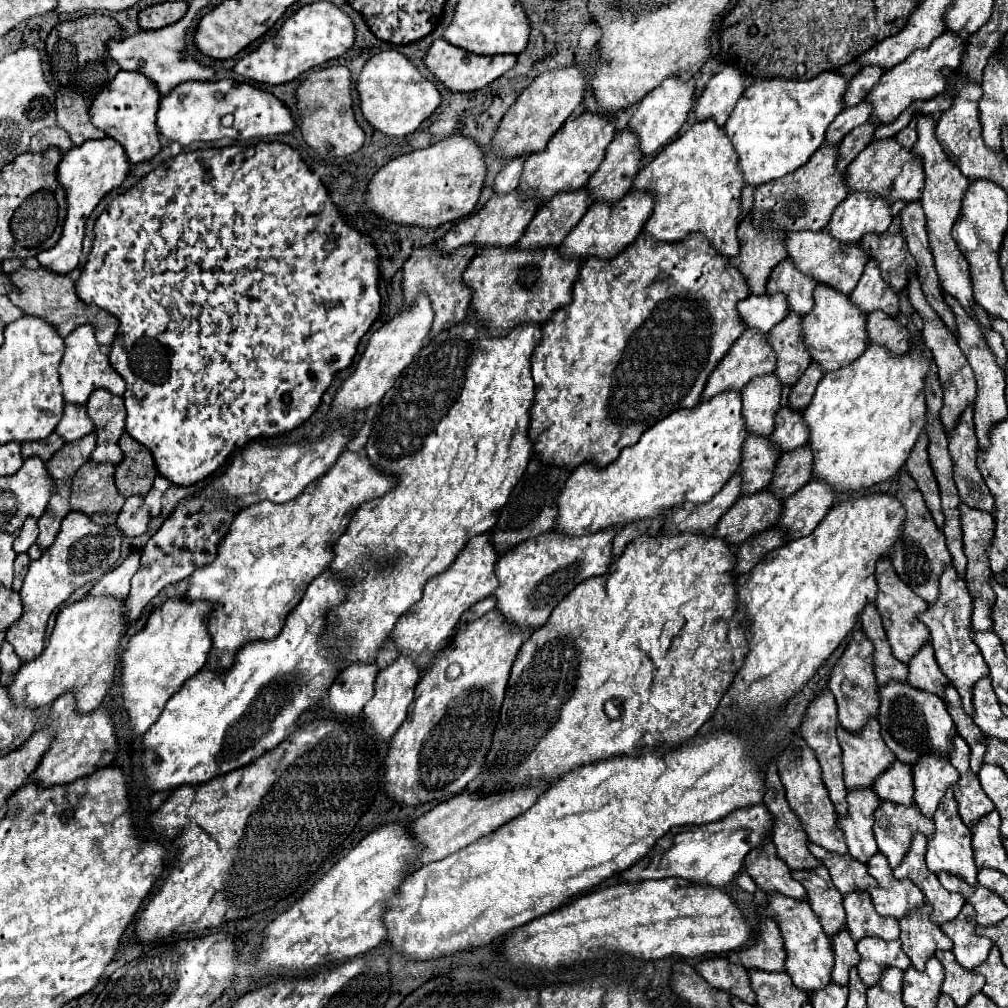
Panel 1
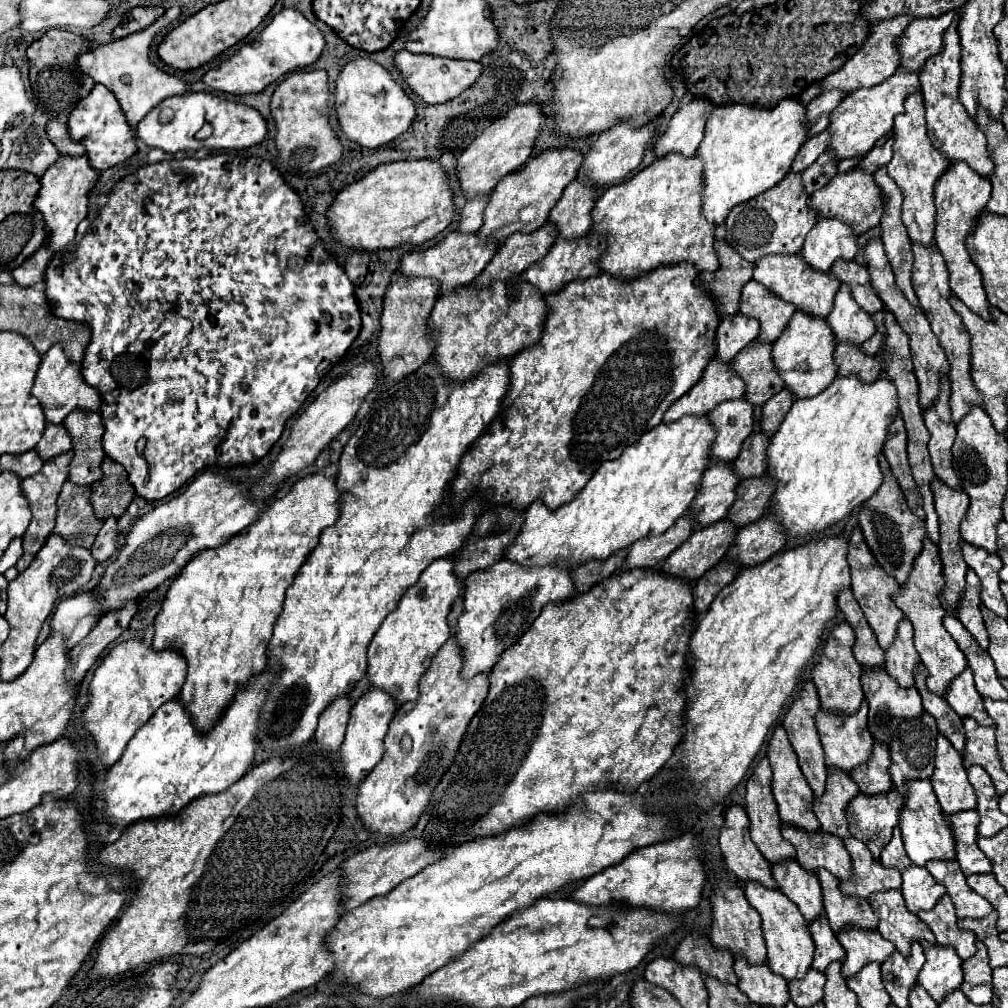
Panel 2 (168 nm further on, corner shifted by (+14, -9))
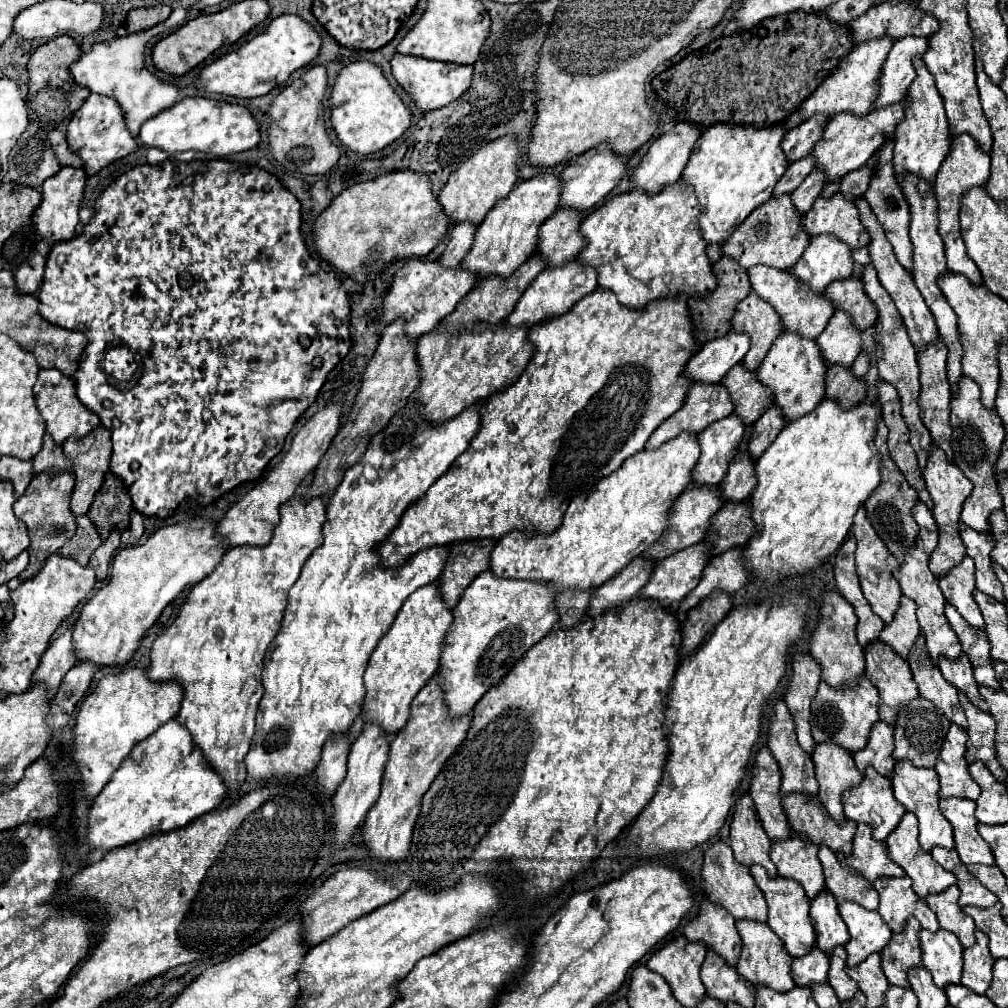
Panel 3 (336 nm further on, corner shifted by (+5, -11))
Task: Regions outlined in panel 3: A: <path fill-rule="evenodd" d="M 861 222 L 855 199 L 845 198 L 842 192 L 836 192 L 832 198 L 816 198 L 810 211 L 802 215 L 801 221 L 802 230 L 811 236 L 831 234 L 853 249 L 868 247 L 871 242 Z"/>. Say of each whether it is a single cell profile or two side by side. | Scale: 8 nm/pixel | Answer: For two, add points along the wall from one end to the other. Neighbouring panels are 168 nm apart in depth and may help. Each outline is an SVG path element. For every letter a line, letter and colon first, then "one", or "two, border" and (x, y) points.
A: one

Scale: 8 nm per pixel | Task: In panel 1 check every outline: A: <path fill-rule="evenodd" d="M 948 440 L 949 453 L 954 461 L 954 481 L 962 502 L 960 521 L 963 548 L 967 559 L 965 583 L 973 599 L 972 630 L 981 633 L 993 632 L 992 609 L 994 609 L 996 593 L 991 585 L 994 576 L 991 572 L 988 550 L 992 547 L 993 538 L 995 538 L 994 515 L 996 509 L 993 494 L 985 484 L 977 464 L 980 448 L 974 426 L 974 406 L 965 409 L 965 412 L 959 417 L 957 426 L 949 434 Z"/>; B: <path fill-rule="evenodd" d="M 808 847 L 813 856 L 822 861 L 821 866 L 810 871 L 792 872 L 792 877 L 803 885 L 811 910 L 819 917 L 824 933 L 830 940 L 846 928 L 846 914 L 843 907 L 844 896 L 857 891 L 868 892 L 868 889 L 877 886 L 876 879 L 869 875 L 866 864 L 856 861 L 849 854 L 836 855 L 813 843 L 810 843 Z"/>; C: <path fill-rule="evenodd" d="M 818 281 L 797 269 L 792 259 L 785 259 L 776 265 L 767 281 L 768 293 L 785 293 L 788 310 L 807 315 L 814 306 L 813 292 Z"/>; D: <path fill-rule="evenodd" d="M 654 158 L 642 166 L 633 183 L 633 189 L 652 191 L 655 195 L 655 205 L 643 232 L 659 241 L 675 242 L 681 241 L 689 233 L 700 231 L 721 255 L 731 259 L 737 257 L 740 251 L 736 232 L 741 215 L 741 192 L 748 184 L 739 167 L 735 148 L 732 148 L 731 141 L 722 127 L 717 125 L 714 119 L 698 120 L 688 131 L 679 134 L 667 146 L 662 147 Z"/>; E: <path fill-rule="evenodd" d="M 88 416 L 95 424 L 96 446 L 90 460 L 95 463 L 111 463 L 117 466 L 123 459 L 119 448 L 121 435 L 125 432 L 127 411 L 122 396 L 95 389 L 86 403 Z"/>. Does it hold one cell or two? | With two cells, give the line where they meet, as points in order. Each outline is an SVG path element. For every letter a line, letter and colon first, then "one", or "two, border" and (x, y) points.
A: two, border (962, 504), (986, 510), (993, 516)
B: two, border (821, 864), (826, 868), (833, 886), (843, 896)
C: one
D: one
E: one

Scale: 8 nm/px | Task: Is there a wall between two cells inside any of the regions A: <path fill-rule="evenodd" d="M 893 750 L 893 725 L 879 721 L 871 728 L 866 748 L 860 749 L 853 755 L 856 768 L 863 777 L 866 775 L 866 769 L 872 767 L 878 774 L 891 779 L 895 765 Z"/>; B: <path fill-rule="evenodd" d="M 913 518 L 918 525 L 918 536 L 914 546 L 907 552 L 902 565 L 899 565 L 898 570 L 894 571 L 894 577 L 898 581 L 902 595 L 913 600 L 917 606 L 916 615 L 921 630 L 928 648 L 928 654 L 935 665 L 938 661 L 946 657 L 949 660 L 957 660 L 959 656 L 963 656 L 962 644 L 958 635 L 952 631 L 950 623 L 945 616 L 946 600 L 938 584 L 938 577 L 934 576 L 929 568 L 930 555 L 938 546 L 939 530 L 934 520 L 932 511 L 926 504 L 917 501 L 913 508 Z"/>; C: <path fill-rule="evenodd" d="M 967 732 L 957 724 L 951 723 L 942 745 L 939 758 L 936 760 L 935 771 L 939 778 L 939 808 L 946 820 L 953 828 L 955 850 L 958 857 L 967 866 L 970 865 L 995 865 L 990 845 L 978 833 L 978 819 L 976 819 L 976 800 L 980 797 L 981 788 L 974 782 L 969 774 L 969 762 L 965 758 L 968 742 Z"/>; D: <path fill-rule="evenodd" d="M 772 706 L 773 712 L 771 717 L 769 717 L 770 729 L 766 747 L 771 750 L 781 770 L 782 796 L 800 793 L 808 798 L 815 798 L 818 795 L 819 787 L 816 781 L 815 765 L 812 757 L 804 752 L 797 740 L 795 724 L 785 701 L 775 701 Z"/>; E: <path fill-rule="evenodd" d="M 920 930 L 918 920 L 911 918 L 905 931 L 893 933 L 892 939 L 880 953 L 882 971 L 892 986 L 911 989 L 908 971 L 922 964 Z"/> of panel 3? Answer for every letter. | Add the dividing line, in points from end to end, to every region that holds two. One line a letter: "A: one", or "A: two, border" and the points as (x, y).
A: one
B: one
C: two, border (941, 799), (960, 797), (975, 801)
D: one
E: one

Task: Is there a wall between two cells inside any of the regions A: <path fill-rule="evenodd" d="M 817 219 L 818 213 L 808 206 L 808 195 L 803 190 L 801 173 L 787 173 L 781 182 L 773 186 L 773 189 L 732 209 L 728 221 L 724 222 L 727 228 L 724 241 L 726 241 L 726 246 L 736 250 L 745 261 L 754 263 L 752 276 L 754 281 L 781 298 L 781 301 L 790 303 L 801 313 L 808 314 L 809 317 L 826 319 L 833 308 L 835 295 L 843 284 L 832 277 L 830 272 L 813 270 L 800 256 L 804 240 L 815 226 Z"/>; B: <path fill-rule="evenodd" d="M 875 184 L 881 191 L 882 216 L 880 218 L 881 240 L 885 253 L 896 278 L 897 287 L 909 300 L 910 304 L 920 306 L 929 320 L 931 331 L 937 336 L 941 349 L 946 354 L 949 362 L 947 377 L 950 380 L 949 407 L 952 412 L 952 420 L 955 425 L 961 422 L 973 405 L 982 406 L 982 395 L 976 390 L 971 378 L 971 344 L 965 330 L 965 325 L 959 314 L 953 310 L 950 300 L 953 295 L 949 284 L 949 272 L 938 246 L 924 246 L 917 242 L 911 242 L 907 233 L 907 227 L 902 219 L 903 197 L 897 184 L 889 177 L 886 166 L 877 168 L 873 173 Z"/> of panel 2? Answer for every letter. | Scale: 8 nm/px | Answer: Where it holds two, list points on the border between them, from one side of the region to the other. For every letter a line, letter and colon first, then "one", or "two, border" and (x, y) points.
A: two, border (799, 254), (769, 253), (760, 257), (754, 263)
B: two, border (911, 242), (910, 249), (913, 259), (910, 282), (920, 305)

